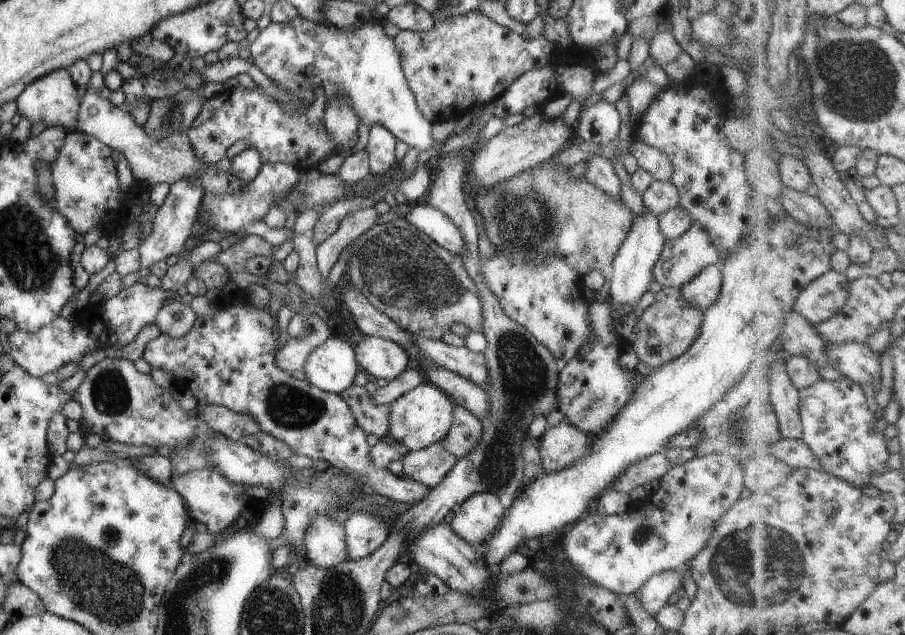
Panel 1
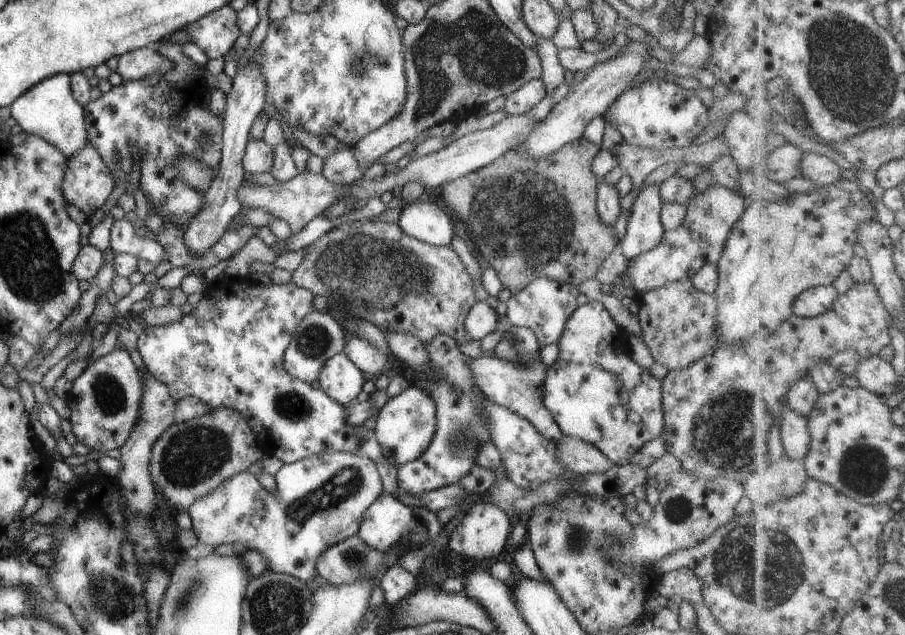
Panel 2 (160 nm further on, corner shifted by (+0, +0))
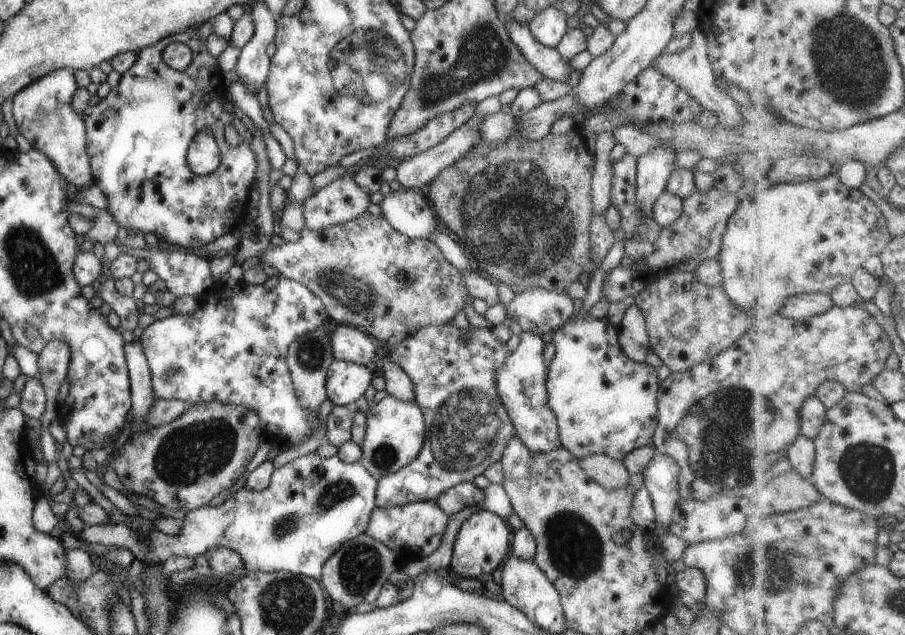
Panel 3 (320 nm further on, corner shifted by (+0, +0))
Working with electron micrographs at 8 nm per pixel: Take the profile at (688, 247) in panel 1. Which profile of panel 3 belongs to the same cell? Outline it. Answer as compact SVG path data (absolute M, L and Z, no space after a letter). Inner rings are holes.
M711 187L708 191L696 190L682 200L682 211L679 218L661 227L658 237L654 240L653 252L649 256L634 261L632 268L620 264L611 269L602 281L602 296L608 304L623 300L627 296L635 296L650 282L657 280L665 273L673 271L693 273L700 262L705 259L715 259L719 252L721 239L729 216L739 202L739 195L724 193ZM698 207L705 207L698 209Z

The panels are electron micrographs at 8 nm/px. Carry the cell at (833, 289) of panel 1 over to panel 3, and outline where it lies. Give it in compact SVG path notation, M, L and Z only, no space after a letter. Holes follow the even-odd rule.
M803 293L787 300L780 313L789 319L806 319L822 315L833 307L833 300L827 293Z

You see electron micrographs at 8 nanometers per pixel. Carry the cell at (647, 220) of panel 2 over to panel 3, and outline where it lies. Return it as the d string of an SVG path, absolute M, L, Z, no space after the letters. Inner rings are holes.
M653 148L636 158L634 195L640 215L651 217L653 201L664 191L667 179L675 169L675 150Z

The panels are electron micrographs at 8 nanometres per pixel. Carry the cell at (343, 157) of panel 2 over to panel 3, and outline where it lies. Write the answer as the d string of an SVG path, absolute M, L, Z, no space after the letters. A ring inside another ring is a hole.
M344 174L303 202L304 228L319 230L350 221L363 214L369 205L369 197L350 175Z

